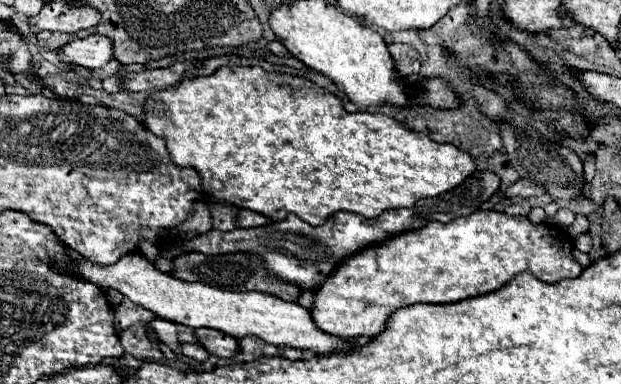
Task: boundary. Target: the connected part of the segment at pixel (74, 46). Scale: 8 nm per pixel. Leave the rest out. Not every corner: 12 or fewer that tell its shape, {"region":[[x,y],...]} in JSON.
{"region":[[108,36],[70,40],[60,60],[102,68],[114,58]]}

